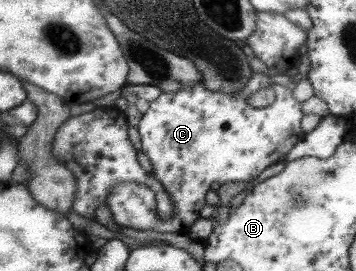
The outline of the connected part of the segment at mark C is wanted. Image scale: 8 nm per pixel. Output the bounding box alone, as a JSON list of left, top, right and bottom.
[106,73,305,233]

